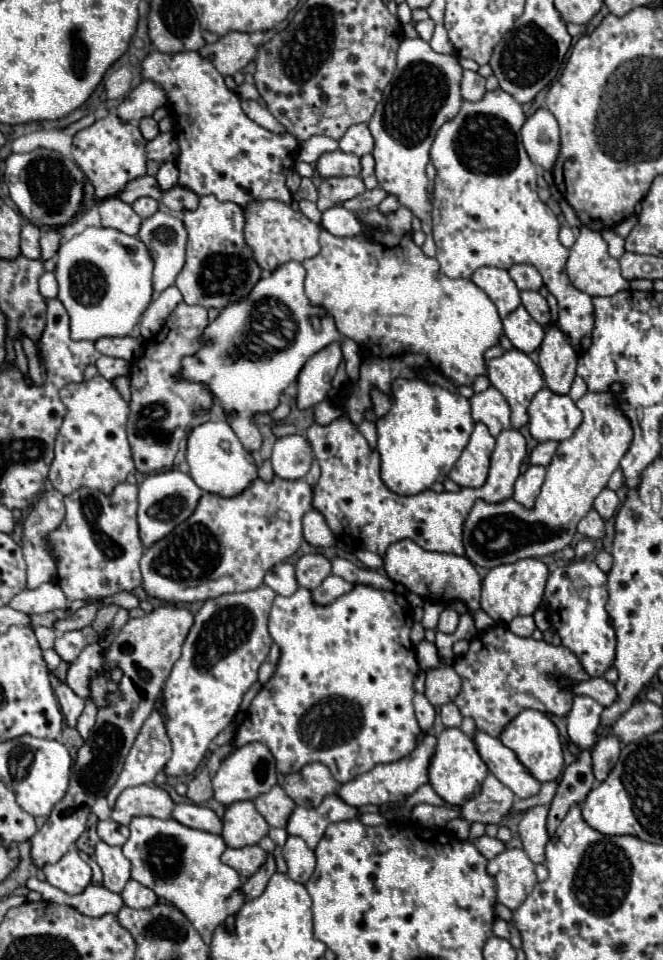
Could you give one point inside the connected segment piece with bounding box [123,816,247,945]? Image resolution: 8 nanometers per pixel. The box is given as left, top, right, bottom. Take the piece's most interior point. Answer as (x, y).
(181, 865)

